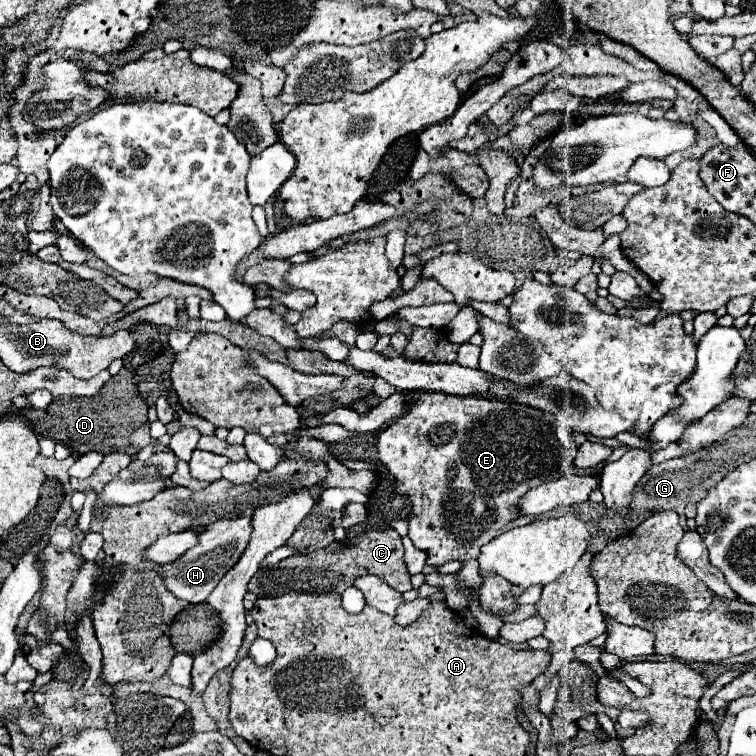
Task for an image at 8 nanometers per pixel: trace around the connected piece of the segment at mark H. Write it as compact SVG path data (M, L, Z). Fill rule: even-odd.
M236 518L236 520L218 520L218 522L210 524L200 534L198 544L194 548L190 548L184 556L180 556L180 560L174 560L172 564L156 566L156 572L162 576L164 586L168 590L172 590L172 594L176 598L182 598L190 604L206 602L210 592L220 582L220 578L228 572L228 568L232 568L238 562L240 554L248 546L248 540L252 534L250 522L252 522L250 518Z

